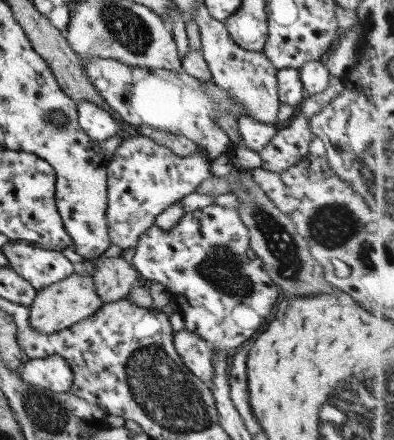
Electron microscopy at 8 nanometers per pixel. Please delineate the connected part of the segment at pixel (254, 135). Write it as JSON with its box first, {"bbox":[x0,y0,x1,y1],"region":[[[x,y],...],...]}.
{"bbox":[233,116,276,155],"region":[[[247,116],[237,119],[237,125],[242,141],[233,146],[242,148],[247,155],[252,155],[257,150],[265,148],[269,140],[276,134],[274,124],[255,121]]]}

